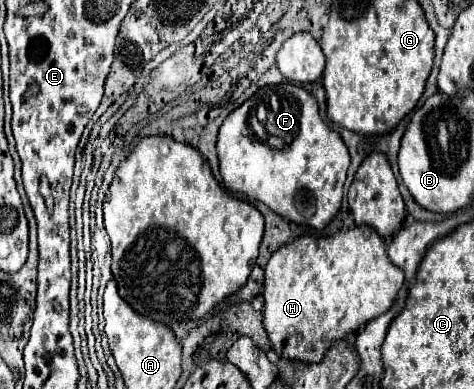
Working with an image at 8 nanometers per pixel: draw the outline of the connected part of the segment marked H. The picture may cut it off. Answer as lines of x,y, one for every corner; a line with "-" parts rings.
355,226
327,238
315,238
309,234
299,236
273,252
265,268
261,294
265,302
263,328
269,336
273,352
293,362
319,362
335,342
355,334
361,326
365,326
365,322
371,322
379,314
387,312
403,286
401,270
389,262
385,242
371,226

